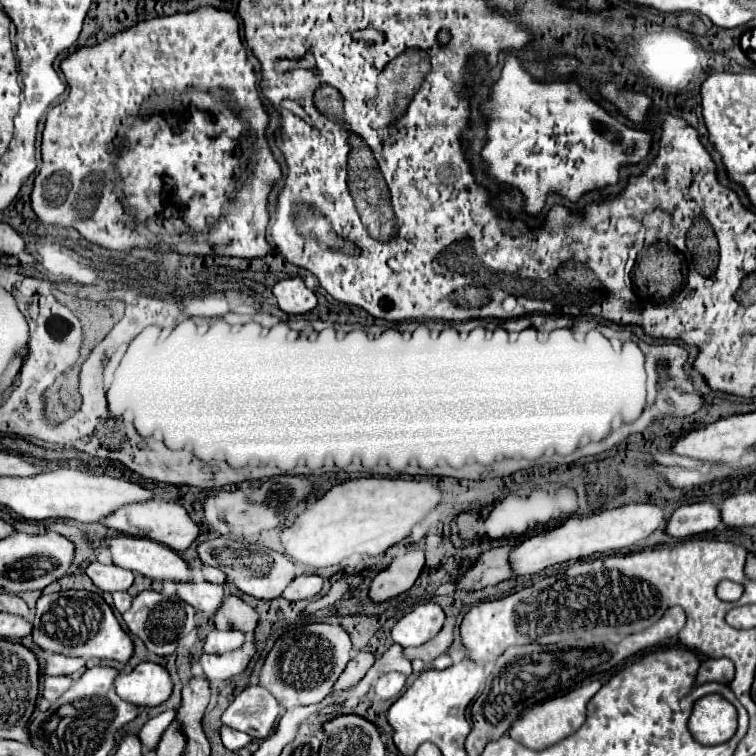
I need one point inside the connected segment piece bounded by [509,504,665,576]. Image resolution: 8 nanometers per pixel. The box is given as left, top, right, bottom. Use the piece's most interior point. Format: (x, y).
(579, 537)

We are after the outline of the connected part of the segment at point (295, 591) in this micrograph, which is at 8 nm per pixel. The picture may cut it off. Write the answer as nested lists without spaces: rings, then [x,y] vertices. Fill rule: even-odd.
[[[301,574],[297,576],[287,590],[283,592],[283,598],[287,600],[311,600],[313,596],[317,596],[323,588],[323,578],[315,576],[315,574]]]

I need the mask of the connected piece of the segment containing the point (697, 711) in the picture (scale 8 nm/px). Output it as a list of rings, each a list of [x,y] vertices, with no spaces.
[[[719,694],[703,696],[693,706],[689,730],[701,744],[723,744],[737,730],[737,710]]]

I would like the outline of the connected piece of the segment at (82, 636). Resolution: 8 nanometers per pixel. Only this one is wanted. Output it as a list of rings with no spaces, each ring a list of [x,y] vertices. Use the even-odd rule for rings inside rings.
[[[67,590],[41,596],[33,620],[33,642],[47,652],[65,656],[107,658],[123,664],[133,656],[133,640],[117,622],[111,606],[99,594],[87,590]]]

